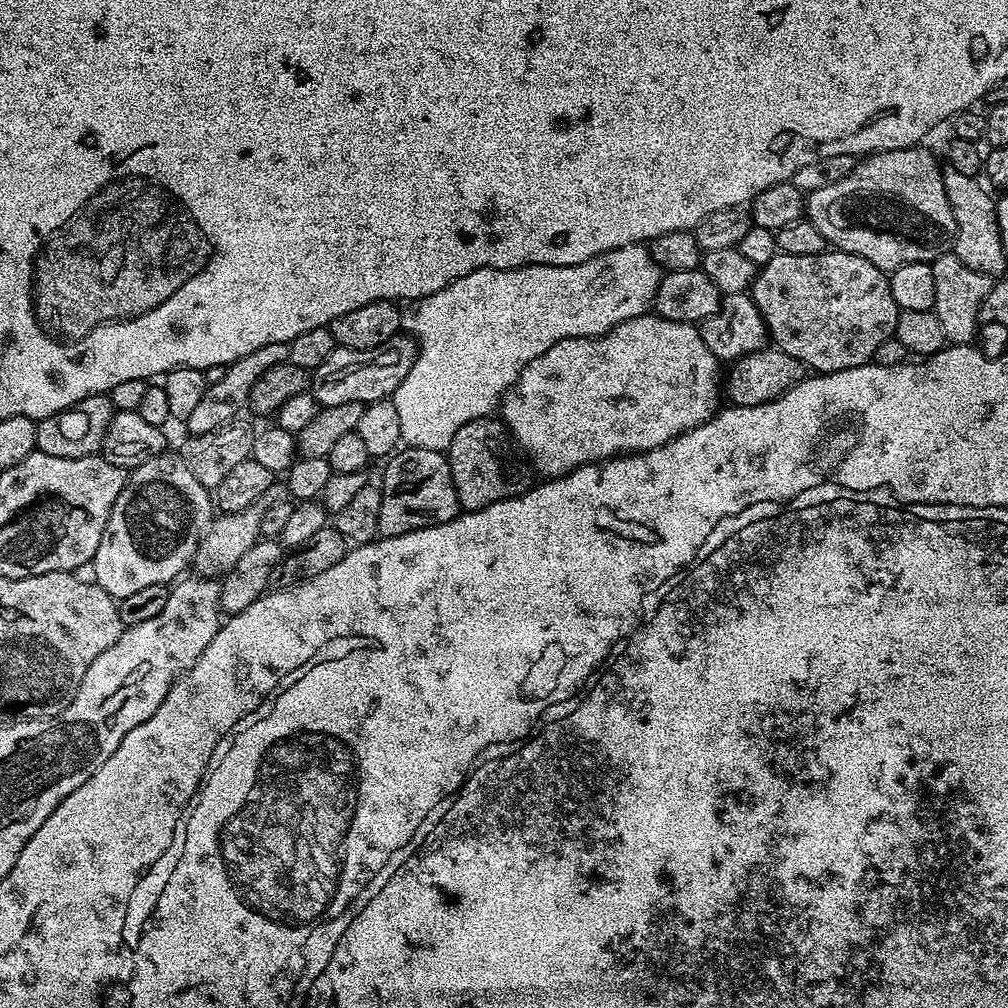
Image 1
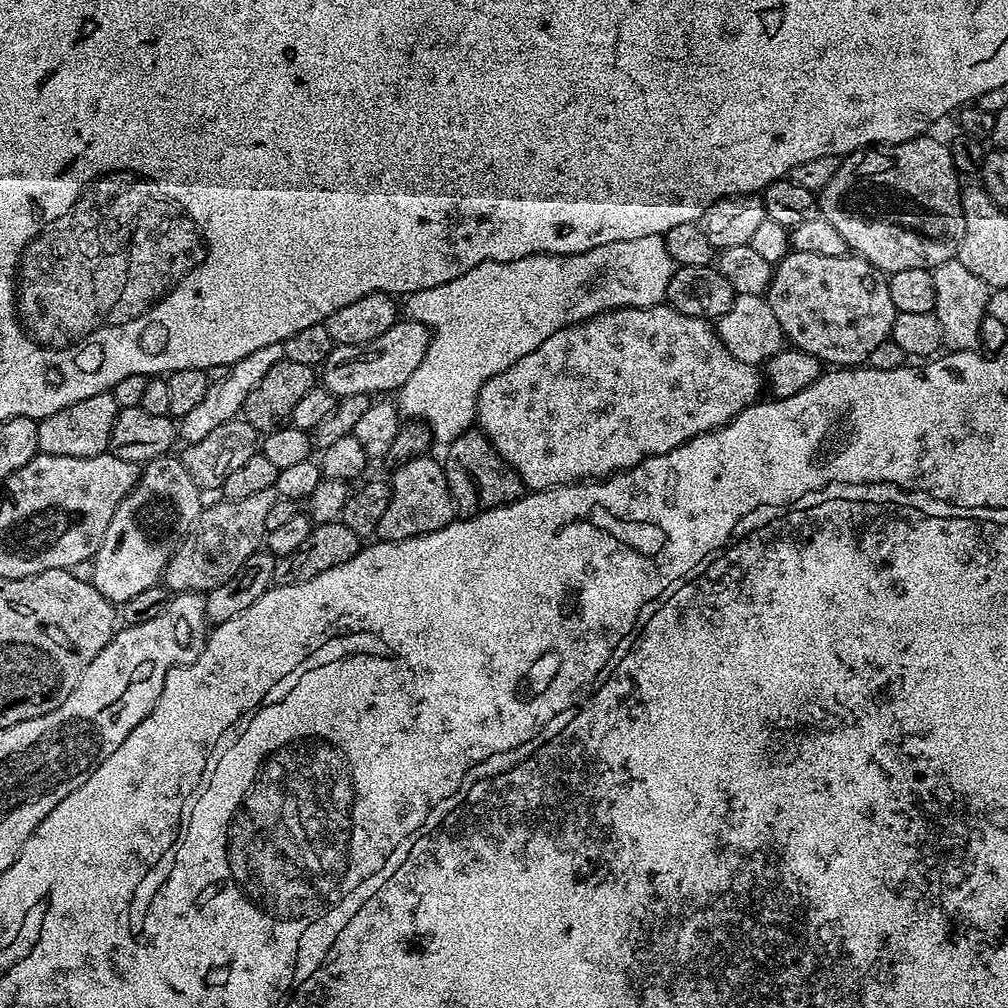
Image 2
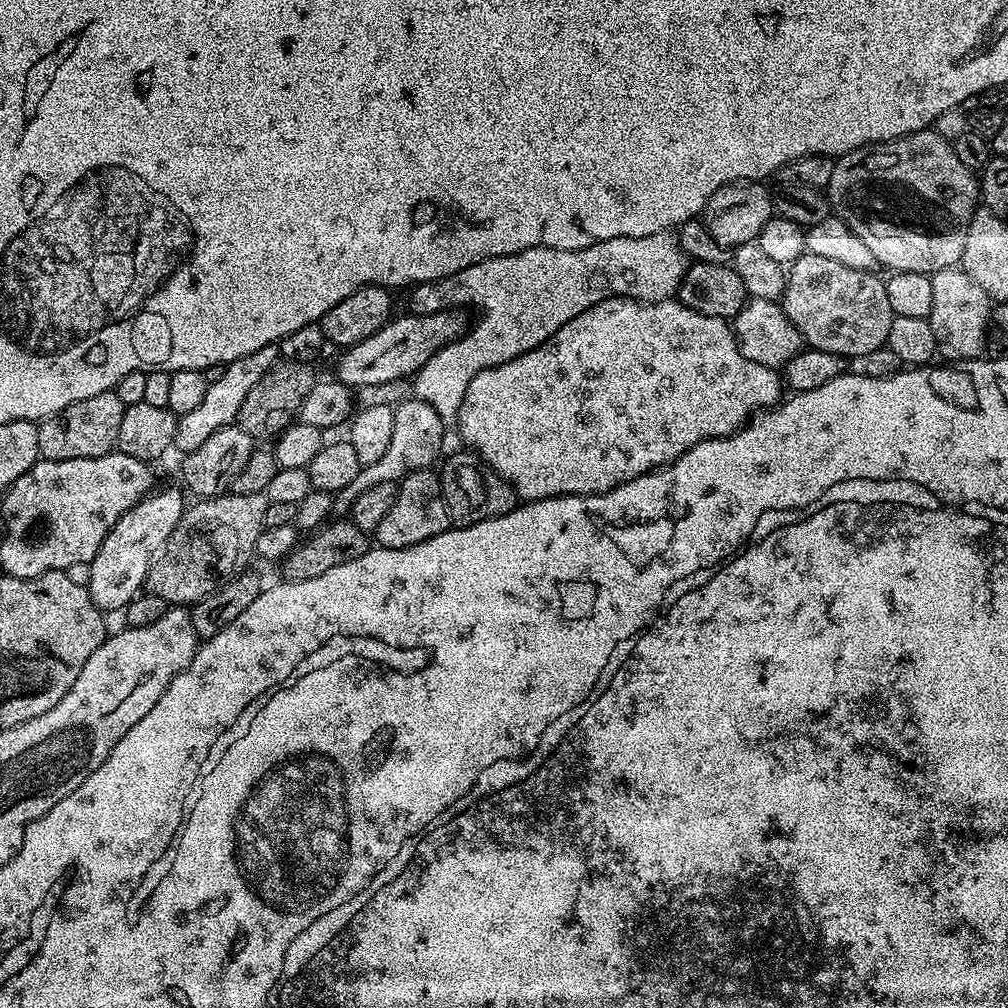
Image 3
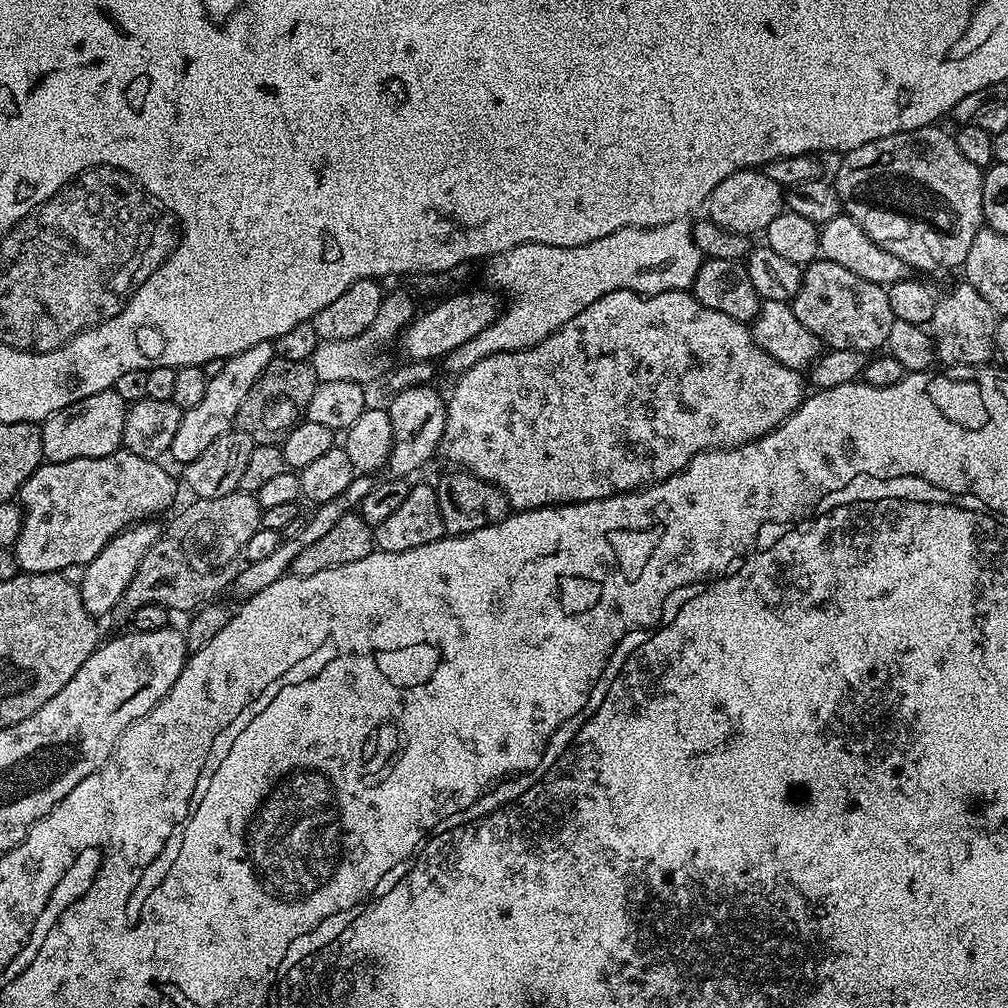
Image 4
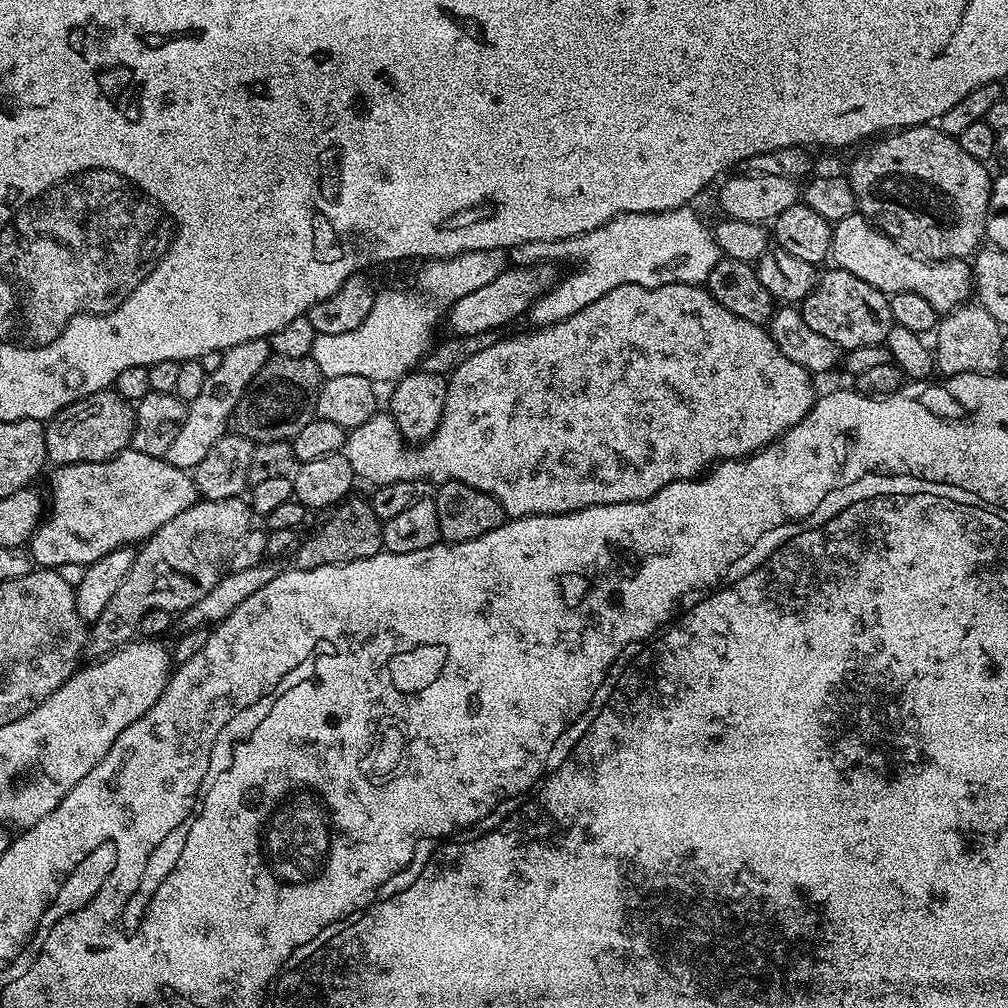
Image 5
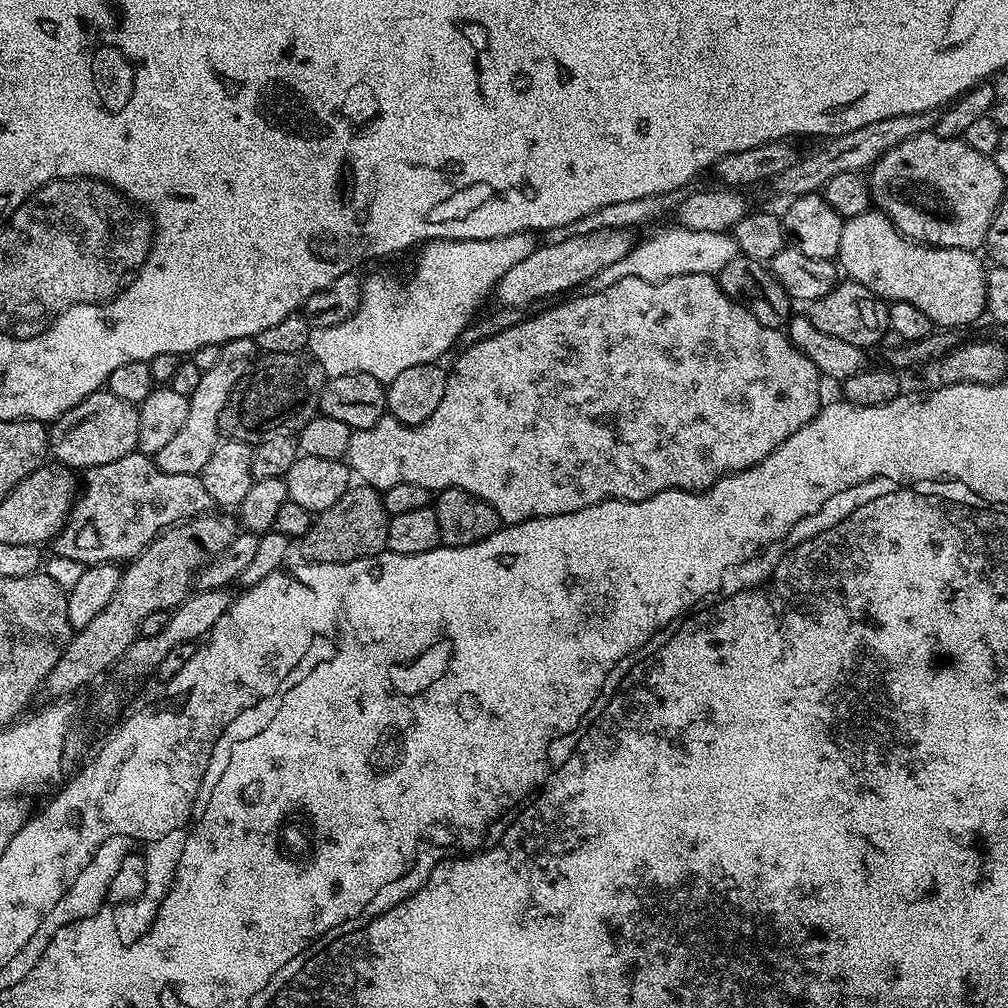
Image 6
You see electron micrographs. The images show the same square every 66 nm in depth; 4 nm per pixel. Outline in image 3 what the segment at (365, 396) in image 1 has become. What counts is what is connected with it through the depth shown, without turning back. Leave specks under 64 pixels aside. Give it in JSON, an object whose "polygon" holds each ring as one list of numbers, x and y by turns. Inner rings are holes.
{"polygon":[[460,310,435,312,421,316,407,315,397,315,381,326,377,332,370,334,370,338,343,349,339,353,340,361,336,364,335,379,355,390,362,386,378,386,382,382,394,382,415,377,423,364,430,362,430,358,434,358,434,354,438,354,442,346,463,336,470,324,470,320,464,317,465,313]]}

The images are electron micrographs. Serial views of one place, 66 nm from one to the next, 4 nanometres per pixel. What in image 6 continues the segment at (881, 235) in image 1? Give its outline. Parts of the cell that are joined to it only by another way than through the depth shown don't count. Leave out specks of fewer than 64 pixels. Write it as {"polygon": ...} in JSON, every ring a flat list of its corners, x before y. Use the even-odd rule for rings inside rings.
{"polygon":[[935,131,906,138,906,142,886,150,886,154,876,159,866,179,871,203,890,218,903,236,917,244,927,244,930,248,979,249,979,244,981,247,987,241,990,222,998,210,1000,199,1006,195,1006,178,998,170,993,157,970,150,963,139,942,138]]}

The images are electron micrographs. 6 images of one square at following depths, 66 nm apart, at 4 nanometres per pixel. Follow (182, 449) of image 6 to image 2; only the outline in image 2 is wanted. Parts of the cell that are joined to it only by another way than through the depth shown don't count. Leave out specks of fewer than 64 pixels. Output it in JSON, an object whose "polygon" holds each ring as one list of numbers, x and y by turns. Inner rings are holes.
{"polygon":[[275,344,274,346,262,346,262,350,254,350,254,354,246,354,246,358,231,364,227,371,220,374,225,374,225,376,220,376,217,380,215,377,209,383,206,394,199,400,198,406,194,406,194,410,190,410,190,414,179,417,179,439,184,440,185,445,193,444,202,438,207,438,217,426,222,426,222,422,237,419,243,413,244,403,250,390,254,390,254,386,258,386,258,382,262,382,262,378,267,372,282,359,284,359,284,346]]}

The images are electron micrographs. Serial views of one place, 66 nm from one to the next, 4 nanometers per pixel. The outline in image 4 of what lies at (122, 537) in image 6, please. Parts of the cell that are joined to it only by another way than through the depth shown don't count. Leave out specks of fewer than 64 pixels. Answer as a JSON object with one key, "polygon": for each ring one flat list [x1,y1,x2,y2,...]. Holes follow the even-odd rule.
{"polygon":[[123,450,106,458,78,458,70,462,41,464,34,474,30,474,30,478,26,478,18,493,24,521,14,545,17,569,24,574,63,573,66,566,89,564,100,553,102,546,106,546,106,542,110,542,110,538,117,536,123,528,151,521,159,512,166,511,176,496,176,484,162,465]]}

